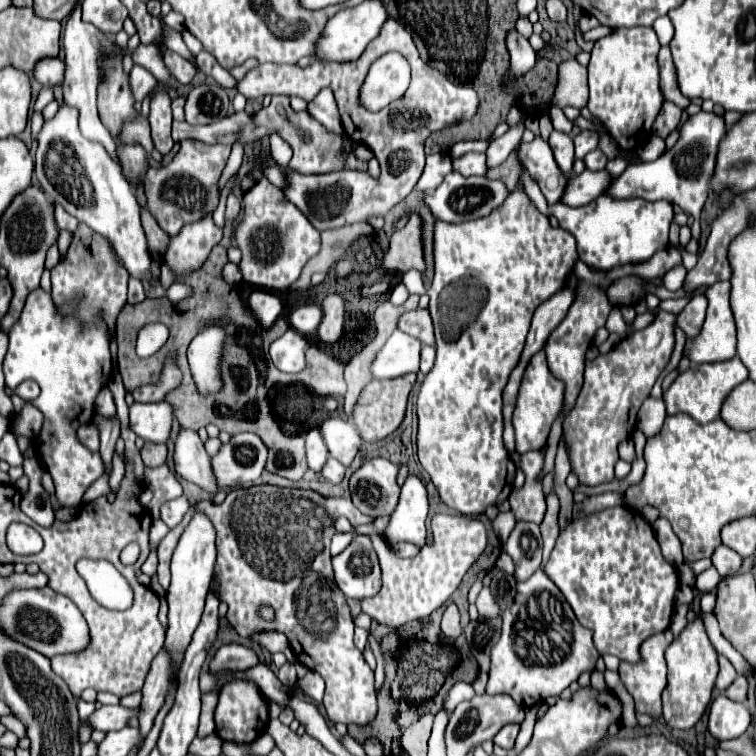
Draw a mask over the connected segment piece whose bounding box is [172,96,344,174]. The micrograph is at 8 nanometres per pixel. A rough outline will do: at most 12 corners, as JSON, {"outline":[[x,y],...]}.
{"outline":[[289,96],[258,114],[234,112],[208,124],[172,122],[172,138],[244,144],[278,132],[294,150],[288,168],[344,168],[342,140]]}

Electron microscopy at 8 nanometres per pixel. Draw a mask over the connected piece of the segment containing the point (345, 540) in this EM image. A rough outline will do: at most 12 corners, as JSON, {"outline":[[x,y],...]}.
{"outline":[[352,532],[334,534],[332,556],[340,554],[352,542]]}

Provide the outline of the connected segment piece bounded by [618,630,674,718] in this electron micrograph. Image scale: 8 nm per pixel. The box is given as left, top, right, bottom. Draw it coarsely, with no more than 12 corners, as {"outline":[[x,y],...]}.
{"outline":[[670,630],[642,642],[642,662],[622,662],[620,680],[638,714],[662,716]]}

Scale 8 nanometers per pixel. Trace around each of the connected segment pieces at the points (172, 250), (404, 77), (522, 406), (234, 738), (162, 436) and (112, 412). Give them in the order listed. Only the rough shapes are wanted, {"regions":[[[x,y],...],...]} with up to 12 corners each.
{"regions":[[[212,216],[172,236],[164,260],[178,274],[202,266],[220,244]],[[398,52],[380,56],[360,86],[370,112],[402,98],[410,66]],[[538,352],[514,410],[516,452],[540,450],[564,384]],[[252,682],[224,684],[216,734],[252,744],[266,732],[268,702]],[[168,402],[132,404],[130,428],[150,442],[166,442],[174,424]],[[102,388],[96,410],[102,416],[116,416],[112,392]]]}

